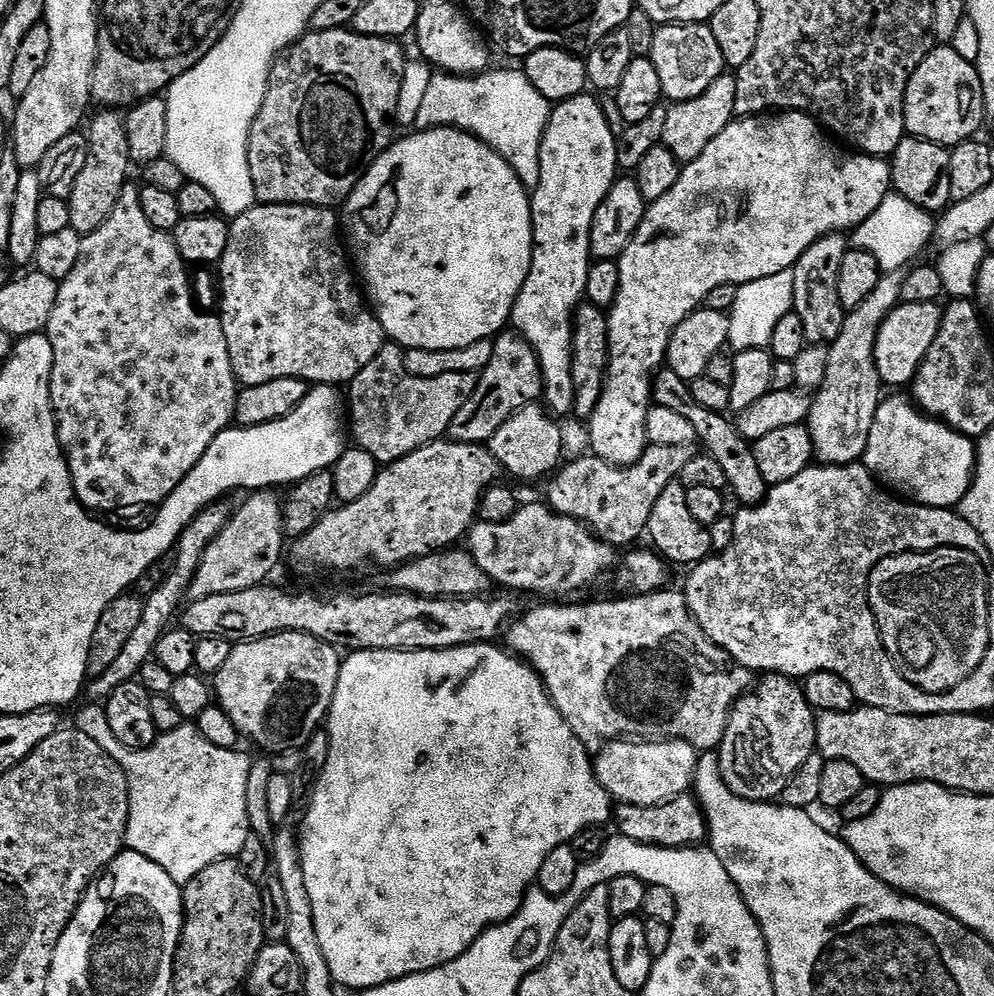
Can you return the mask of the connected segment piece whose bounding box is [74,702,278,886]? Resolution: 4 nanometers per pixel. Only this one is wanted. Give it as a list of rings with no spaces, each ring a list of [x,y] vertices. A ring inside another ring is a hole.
[[[92,702],[87,706],[89,708],[84,708],[77,714],[74,728],[77,732],[84,732],[86,738],[94,738],[94,742],[98,742],[98,746],[102,746],[102,750],[106,750],[106,754],[110,754],[110,758],[114,758],[114,762],[118,762],[118,766],[122,766],[122,770],[126,774],[128,793],[130,794],[130,818],[128,819],[128,839],[126,844],[131,851],[142,854],[146,858],[150,858],[150,862],[162,866],[162,870],[166,870],[166,874],[170,874],[170,878],[174,878],[177,884],[183,886],[190,883],[199,872],[206,870],[206,866],[210,866],[219,860],[239,857],[242,846],[246,846],[246,838],[250,835],[250,832],[251,835],[262,838],[264,844],[271,845],[272,837],[278,831],[278,825],[270,818],[268,791],[266,791],[274,771],[274,765],[268,761],[271,759],[260,758],[264,760],[256,760],[251,764],[236,748],[219,748],[218,746],[213,746],[211,742],[206,742],[206,738],[202,738],[202,734],[196,729],[195,723],[192,722],[185,722],[181,728],[173,732],[157,735],[156,743],[151,744],[149,748],[143,748],[135,752],[126,746],[122,746],[122,742],[118,742],[118,738],[114,738],[114,733],[110,731],[110,722],[106,722],[106,714],[99,703]]]

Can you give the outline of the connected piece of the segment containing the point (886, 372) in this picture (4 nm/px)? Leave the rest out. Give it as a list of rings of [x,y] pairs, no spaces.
[[[910,302],[899,303],[888,317],[886,322],[878,330],[878,342],[874,342],[874,362],[878,366],[881,385],[892,387],[892,390],[900,390],[900,387],[911,385],[917,370],[922,366],[930,346],[934,346],[934,338],[938,338],[938,330],[942,326],[944,308],[937,302]]]

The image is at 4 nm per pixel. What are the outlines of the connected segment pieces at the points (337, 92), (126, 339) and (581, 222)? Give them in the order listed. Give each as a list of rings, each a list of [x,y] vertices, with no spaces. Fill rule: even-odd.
[[[348,28],[338,30],[322,30],[321,32],[307,31],[294,44],[289,44],[272,66],[272,73],[268,76],[268,89],[266,98],[262,102],[262,110],[252,123],[250,138],[248,139],[248,161],[250,162],[250,178],[255,199],[262,204],[305,204],[315,208],[339,209],[348,200],[364,177],[364,172],[372,165],[382,153],[394,143],[392,128],[396,124],[396,111],[398,110],[398,90],[402,90],[402,74],[406,63],[403,43],[400,40],[387,40],[386,38],[370,38],[363,36]]]
[[[129,182],[125,184],[122,194],[118,194],[118,202],[114,202],[114,210],[110,210],[110,214],[106,218],[106,222],[102,222],[102,226],[98,226],[98,230],[87,233],[82,239],[82,254],[78,254],[78,263],[74,266],[74,270],[70,270],[70,274],[66,274],[66,278],[60,281],[60,289],[58,290],[58,302],[54,302],[54,310],[50,314],[50,322],[46,329],[46,334],[50,338],[50,346],[54,346],[54,370],[52,371],[52,381],[50,382],[50,398],[52,399],[52,413],[56,416],[56,433],[58,434],[58,442],[60,443],[61,453],[68,459],[68,474],[70,477],[70,486],[76,491],[77,501],[88,509],[92,514],[104,514],[100,512],[120,512],[123,508],[144,508],[147,504],[159,506],[164,500],[175,490],[182,482],[182,478],[186,478],[186,474],[190,474],[190,470],[194,470],[194,466],[202,458],[202,454],[206,454],[206,450],[210,446],[210,442],[214,442],[214,438],[218,433],[224,431],[233,423],[236,410],[236,394],[238,391],[238,381],[234,370],[230,366],[230,350],[226,346],[226,334],[220,325],[219,315],[200,316],[200,312],[196,309],[196,304],[192,301],[192,288],[188,285],[189,265],[180,257],[180,251],[176,245],[175,239],[169,233],[162,230],[154,230],[154,226],[150,226],[146,214],[142,211],[142,198],[140,197],[140,188],[135,183]]]
[[[591,95],[559,101],[548,117],[540,147],[538,186],[530,192],[530,274],[526,274],[526,282],[514,302],[510,321],[516,333],[536,351],[544,375],[542,400],[557,417],[567,417],[574,406],[574,378],[570,374],[572,316],[585,299],[586,278],[593,259],[590,234],[594,214],[618,178],[617,133],[610,130],[600,100]]]

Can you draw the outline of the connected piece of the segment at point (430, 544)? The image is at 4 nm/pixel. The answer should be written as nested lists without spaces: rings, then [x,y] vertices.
[[[441,438],[422,446],[418,450],[414,450],[414,454],[406,454],[406,458],[402,458],[398,462],[381,467],[380,472],[376,475],[374,486],[370,486],[370,490],[366,490],[366,494],[362,494],[362,498],[358,498],[358,502],[350,502],[343,506],[333,507],[331,512],[322,518],[322,522],[318,522],[318,526],[314,526],[314,530],[310,530],[306,534],[295,537],[290,544],[290,556],[292,552],[292,564],[300,572],[348,572],[351,568],[360,568],[363,564],[376,563],[383,570],[391,570],[400,567],[401,564],[407,564],[409,560],[418,560],[422,556],[430,556],[433,552],[451,549],[453,546],[465,539],[468,535],[468,529],[472,527],[477,519],[476,511],[480,505],[480,496],[491,484],[497,483],[501,479],[502,469],[499,462],[494,458],[491,447],[482,444],[467,444],[466,442],[458,442]]]

